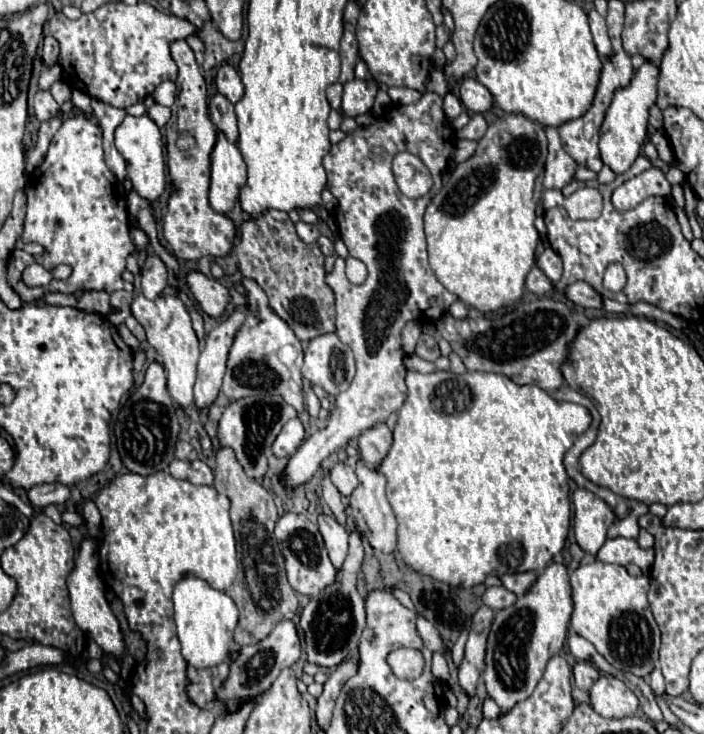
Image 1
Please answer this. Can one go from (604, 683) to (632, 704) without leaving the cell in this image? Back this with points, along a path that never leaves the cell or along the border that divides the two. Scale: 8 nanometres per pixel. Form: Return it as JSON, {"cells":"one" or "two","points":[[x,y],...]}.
{"cells":"one","points":[[602,694],[632,702]]}

